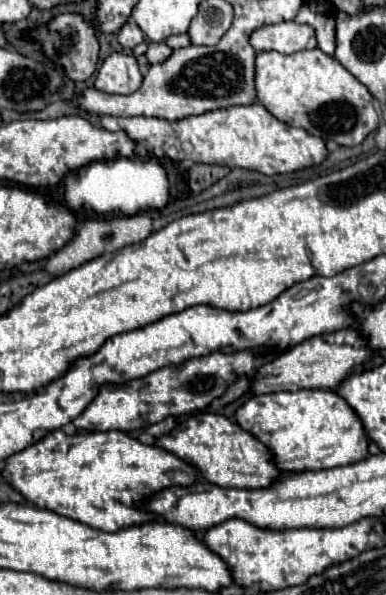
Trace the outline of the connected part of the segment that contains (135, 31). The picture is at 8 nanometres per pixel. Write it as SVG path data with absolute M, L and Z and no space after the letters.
M128 19L118 33L118 43L126 49L132 49L134 45L138 45L142 41L144 41L144 33L140 31L140 27L136 27L136 23L132 19Z

